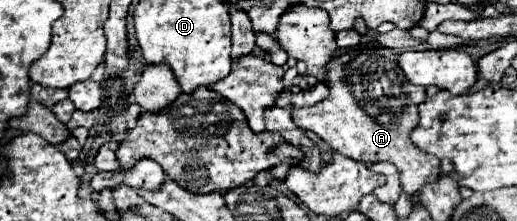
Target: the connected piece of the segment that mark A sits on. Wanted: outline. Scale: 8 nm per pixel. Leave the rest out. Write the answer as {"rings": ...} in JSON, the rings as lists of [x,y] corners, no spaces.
{"rings":[[[353,49],[345,55],[335,57],[329,67],[327,67],[327,87],[329,87],[329,97],[313,107],[303,107],[303,109],[293,109],[293,121],[297,127],[305,131],[317,133],[335,153],[341,153],[349,159],[363,161],[367,165],[373,165],[377,161],[389,161],[393,163],[399,173],[401,173],[401,183],[405,193],[409,195],[413,205],[419,205],[419,191],[427,183],[435,183],[441,177],[441,163],[429,155],[423,153],[413,141],[411,141],[411,131],[417,127],[417,107],[425,101],[425,87],[413,87],[411,83],[405,83],[405,75],[401,75],[401,67],[397,67],[397,55],[379,55],[369,49]]]}

